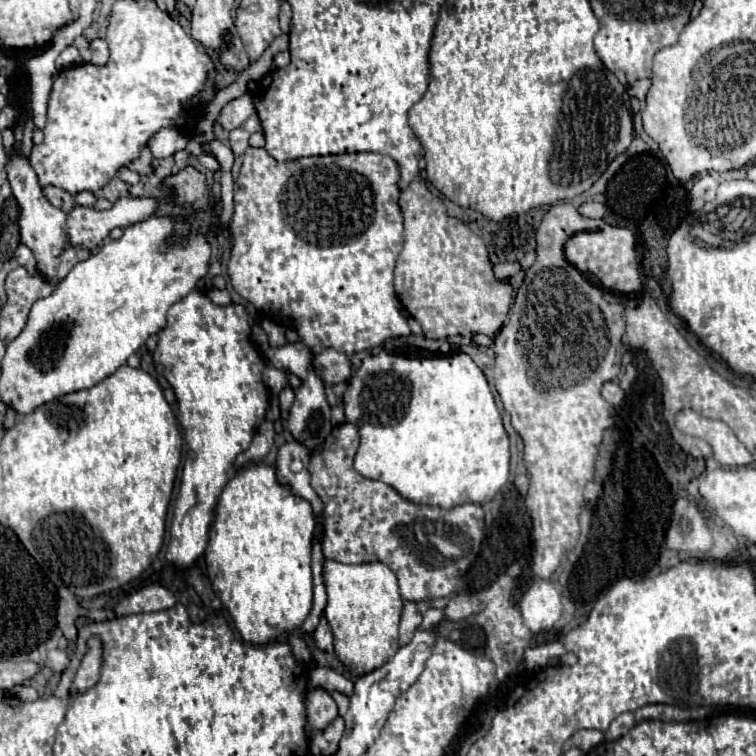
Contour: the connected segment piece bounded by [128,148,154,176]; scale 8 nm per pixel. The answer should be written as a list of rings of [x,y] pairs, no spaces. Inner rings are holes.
[[[144,148],[142,150],[142,154],[140,154],[140,158],[138,160],[134,160],[128,168],[130,170],[134,170],[134,172],[138,172],[138,174],[144,174],[144,176],[150,176],[152,172],[154,172],[154,166],[152,166],[152,160],[154,160],[154,156],[152,156],[152,152],[148,150],[148,148]]]

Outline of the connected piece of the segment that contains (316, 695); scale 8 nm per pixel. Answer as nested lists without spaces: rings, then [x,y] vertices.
[[[322,688],[308,690],[306,708],[308,708],[308,732],[310,734],[324,730],[338,716],[338,706],[332,694]]]

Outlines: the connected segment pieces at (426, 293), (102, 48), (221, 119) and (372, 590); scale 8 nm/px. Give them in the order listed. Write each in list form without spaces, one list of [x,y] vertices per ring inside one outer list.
[[[420,174],[410,182],[406,190],[400,192],[398,204],[404,214],[404,248],[396,258],[394,290],[406,312],[414,320],[418,320],[426,338],[448,338],[458,334],[486,334],[494,338],[510,314],[510,306],[514,302],[514,288],[508,280],[502,282],[494,276],[484,240],[474,234],[462,220],[448,216],[444,202],[430,192],[428,184]]]
[[[96,38],[90,42],[92,50],[92,64],[106,64],[108,62],[108,44],[102,38]]]
[[[246,94],[246,96],[240,96],[240,98],[228,102],[222,108],[222,112],[218,114],[218,124],[226,132],[230,132],[230,130],[242,126],[244,120],[248,120],[252,114],[254,114],[254,104],[252,104],[252,98]]]
[[[336,560],[324,562],[324,584],[328,604],[324,616],[334,634],[334,652],[350,670],[376,670],[396,654],[398,622],[402,614],[402,598],[398,592],[396,574],[382,562],[342,564]]]

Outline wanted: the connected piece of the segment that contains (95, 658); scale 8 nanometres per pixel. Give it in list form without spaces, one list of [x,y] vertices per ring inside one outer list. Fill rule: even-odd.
[[[92,636],[86,644],[86,654],[82,658],[81,665],[75,675],[72,689],[78,694],[92,688],[100,680],[100,668],[102,668],[102,640],[98,636]]]

